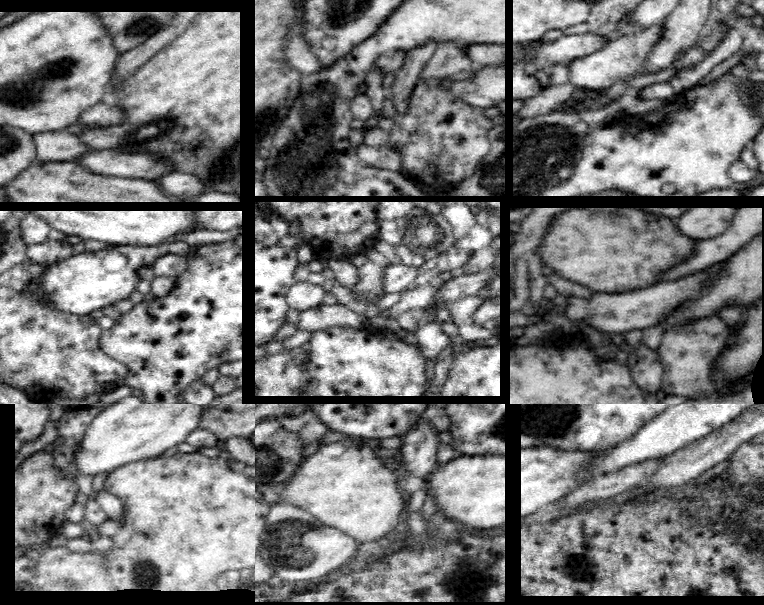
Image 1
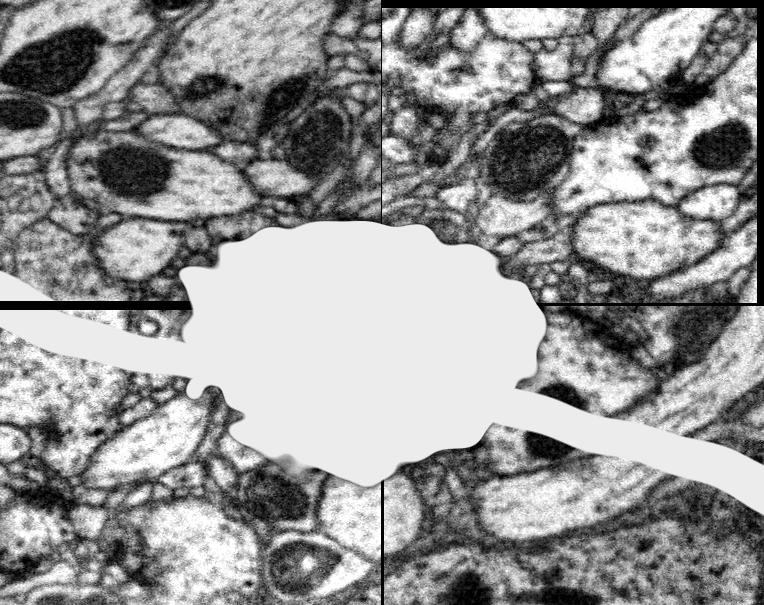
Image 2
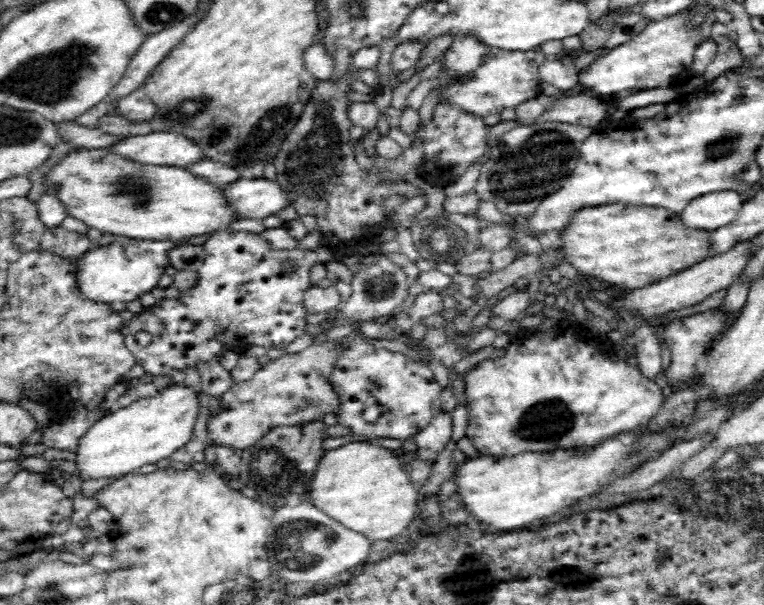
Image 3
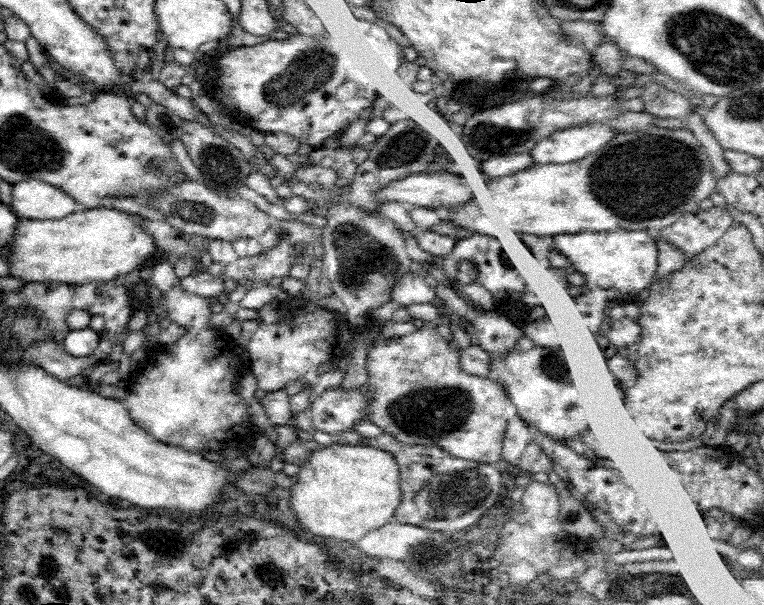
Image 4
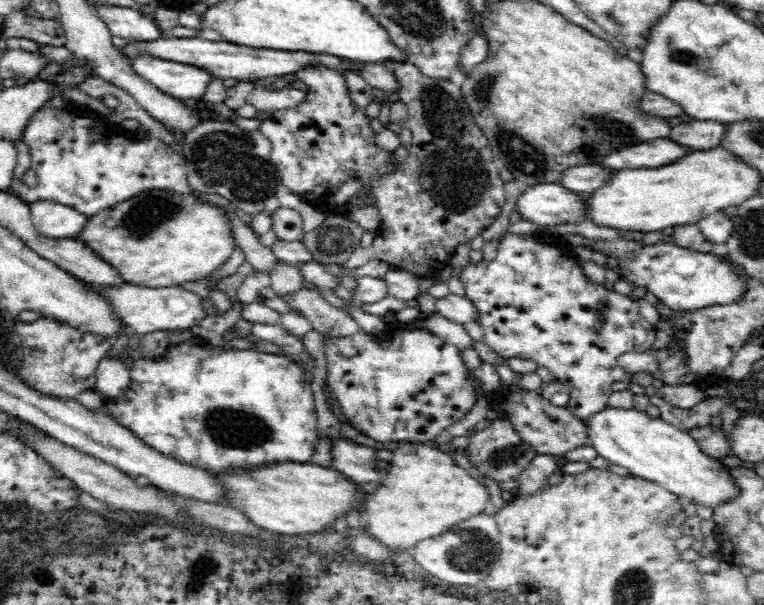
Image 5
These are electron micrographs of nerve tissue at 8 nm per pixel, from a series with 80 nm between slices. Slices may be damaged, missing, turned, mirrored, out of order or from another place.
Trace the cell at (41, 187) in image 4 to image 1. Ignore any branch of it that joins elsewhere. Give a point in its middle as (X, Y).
(705, 220)

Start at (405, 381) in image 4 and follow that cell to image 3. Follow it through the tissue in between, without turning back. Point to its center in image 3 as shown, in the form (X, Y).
(291, 391)

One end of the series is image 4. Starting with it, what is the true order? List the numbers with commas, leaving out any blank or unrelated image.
4, 2, 3, 1, 5

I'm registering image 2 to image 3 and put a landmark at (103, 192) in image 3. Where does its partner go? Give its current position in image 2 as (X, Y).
(106, 173)

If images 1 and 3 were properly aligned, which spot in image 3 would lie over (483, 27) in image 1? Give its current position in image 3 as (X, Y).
(488, 33)

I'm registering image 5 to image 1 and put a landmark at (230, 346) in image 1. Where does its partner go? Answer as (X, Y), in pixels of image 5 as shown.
(519, 337)

